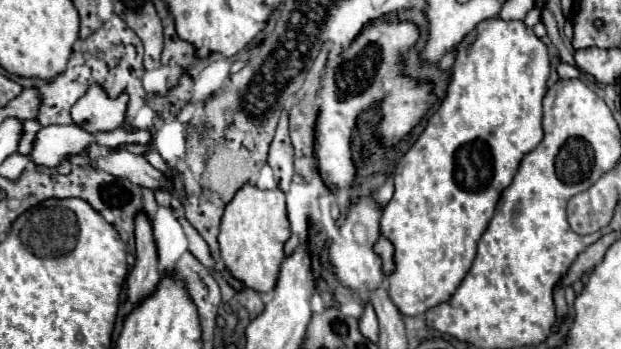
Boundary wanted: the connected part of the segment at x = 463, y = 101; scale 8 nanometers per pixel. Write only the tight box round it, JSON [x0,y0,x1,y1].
[381,18,551,316]

